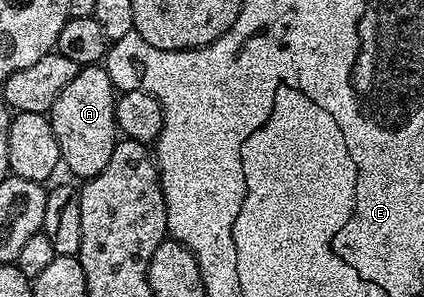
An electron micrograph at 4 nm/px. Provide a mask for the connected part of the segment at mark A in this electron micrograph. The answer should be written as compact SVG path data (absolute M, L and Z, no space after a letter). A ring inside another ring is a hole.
M92 65L81 67L77 77L61 89L61 97L53 101L49 118L53 125L53 133L57 137L61 163L68 167L79 181L93 178L105 165L109 165L109 157L113 157L113 149L117 142L115 126L115 101L117 89L111 83L106 66Z

